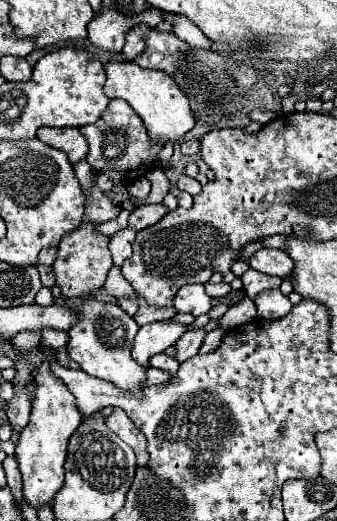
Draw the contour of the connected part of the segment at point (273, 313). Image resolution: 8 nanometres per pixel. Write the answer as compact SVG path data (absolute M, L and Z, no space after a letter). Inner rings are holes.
M263 290L255 298L255 306L257 306L257 316L265 320L277 320L289 314L293 304L289 302L287 296L281 294L281 290Z

